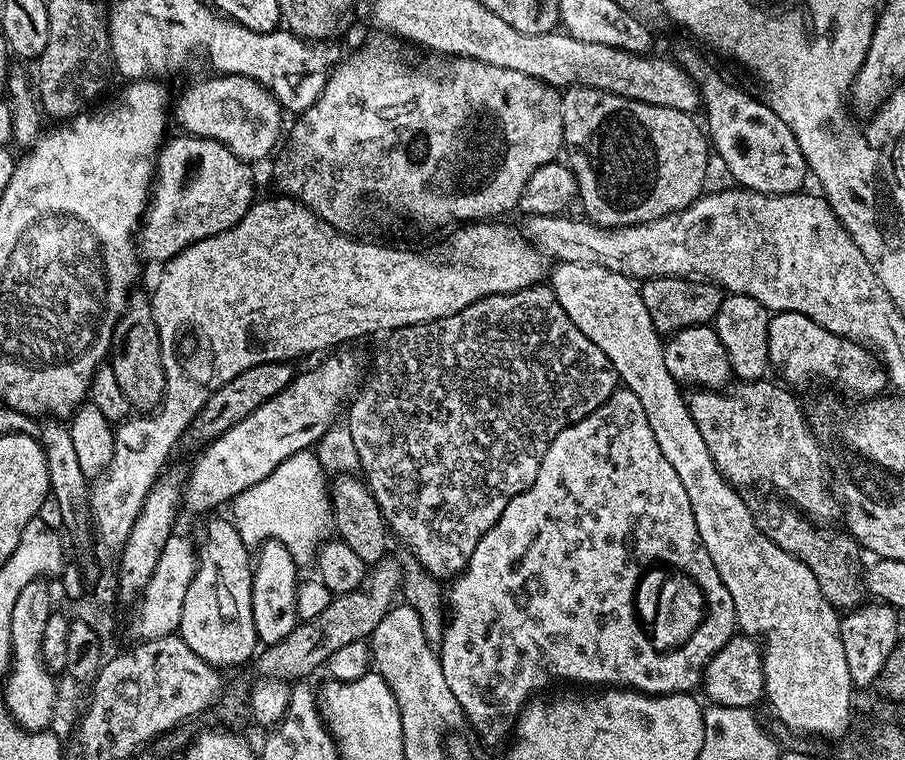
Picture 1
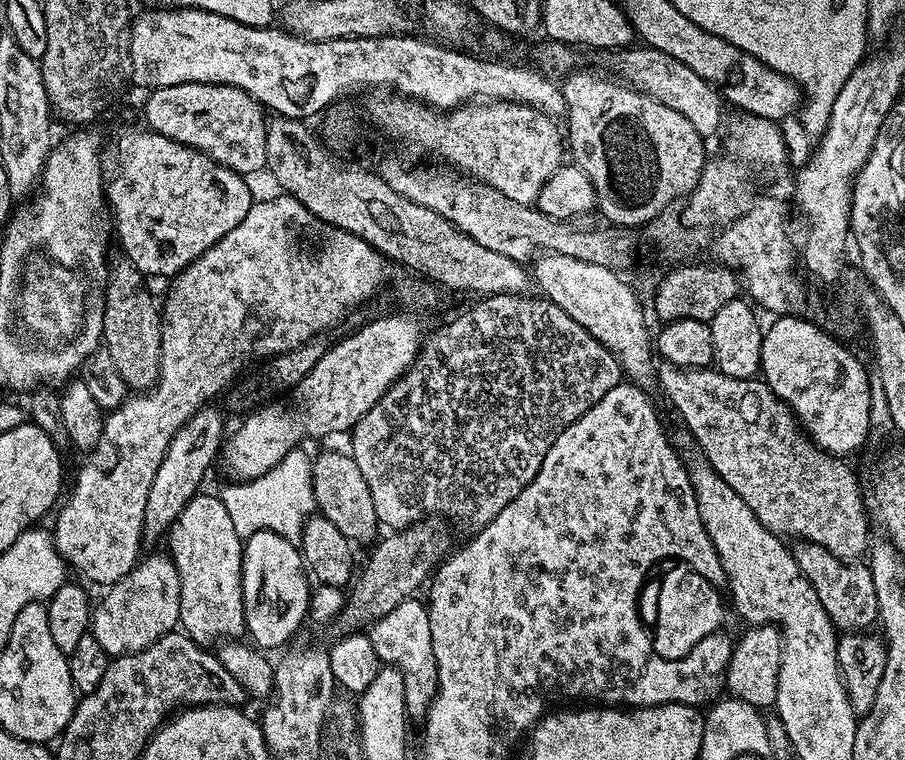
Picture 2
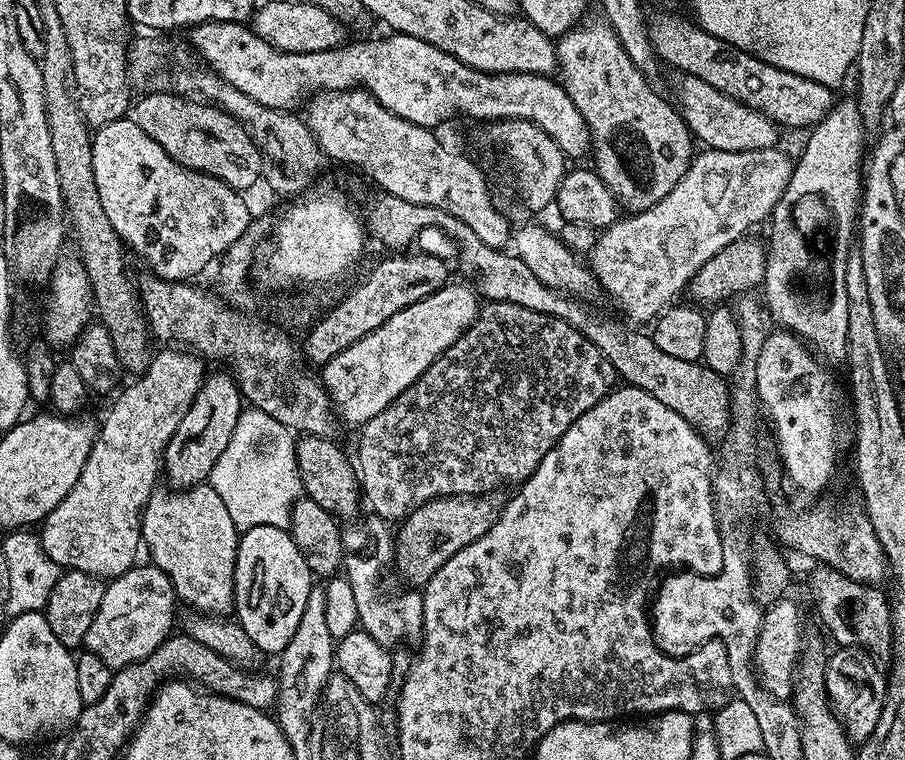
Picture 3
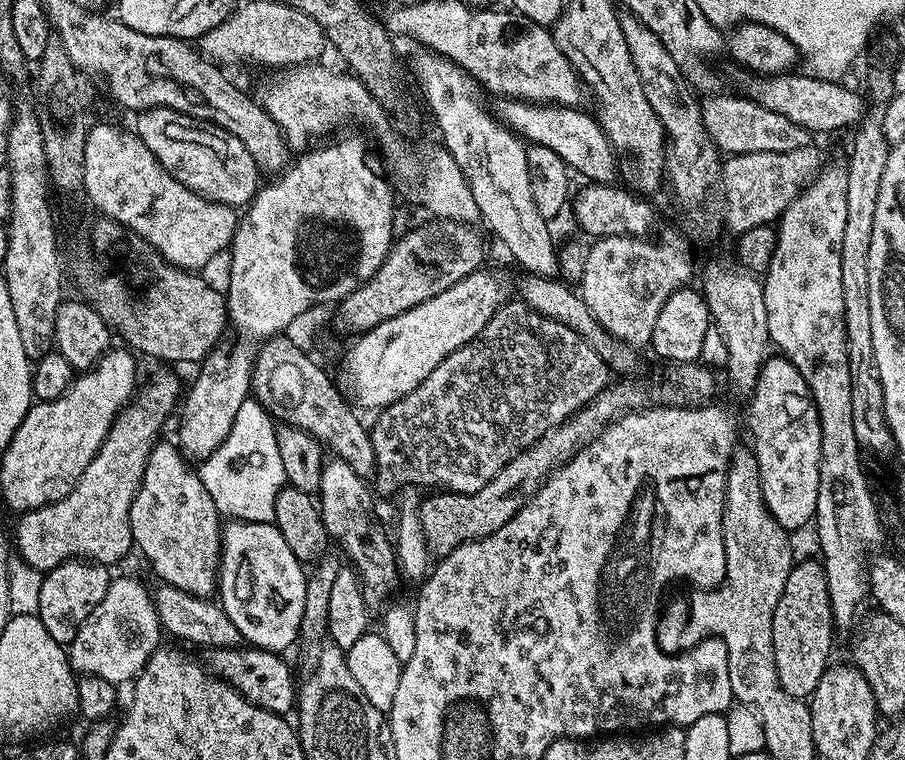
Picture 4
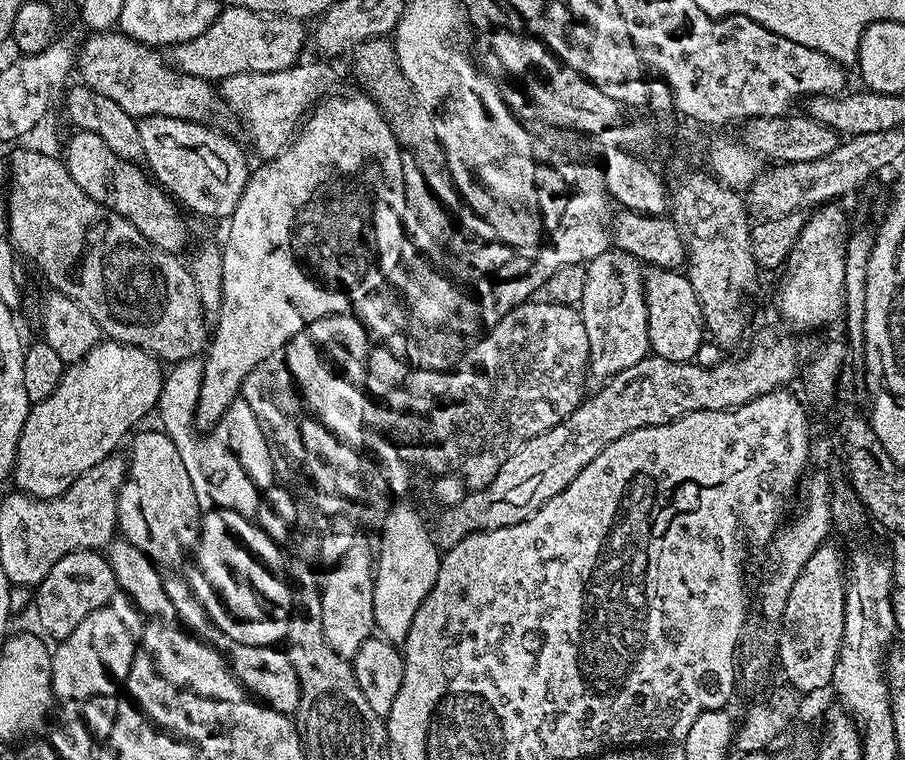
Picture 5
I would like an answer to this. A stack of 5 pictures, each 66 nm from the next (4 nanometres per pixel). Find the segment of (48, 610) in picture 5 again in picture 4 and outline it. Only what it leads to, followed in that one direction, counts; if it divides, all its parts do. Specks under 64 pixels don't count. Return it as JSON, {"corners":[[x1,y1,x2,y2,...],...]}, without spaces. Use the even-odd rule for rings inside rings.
{"corners":[[66,560,57,568,52,568,42,582,42,595,38,598,39,618,42,626,50,630,50,638,65,646,71,644,74,634,90,618,94,606,106,598,106,590,110,583,109,569,103,564,91,560]]}

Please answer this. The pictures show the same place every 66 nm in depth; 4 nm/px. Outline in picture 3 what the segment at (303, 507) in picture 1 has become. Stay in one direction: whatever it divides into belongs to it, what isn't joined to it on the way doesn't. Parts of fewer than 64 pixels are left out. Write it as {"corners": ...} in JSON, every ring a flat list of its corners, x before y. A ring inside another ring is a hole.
{"corners":[[245,407,238,426,234,426,230,446,226,446,222,458,214,462,210,483,218,490,218,498,226,502,226,511,234,518,237,529,254,526,287,529,292,523,292,508,302,496,294,440,289,429,269,419,260,409]]}

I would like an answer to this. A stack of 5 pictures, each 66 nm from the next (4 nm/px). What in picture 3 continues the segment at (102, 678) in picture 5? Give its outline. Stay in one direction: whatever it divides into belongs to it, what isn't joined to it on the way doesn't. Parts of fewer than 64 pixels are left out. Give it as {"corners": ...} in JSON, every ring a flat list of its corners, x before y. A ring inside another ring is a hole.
{"corners":[[134,566,124,575,107,581,102,602,98,606,98,614,94,614,94,622,90,622,90,630,86,630,83,647,96,654,108,668,113,670,145,660,150,654,154,654,154,650,158,650,161,642,167,640,173,631,172,611,175,610,176,604,178,605,178,597,170,578,162,569,155,566,140,567]]}

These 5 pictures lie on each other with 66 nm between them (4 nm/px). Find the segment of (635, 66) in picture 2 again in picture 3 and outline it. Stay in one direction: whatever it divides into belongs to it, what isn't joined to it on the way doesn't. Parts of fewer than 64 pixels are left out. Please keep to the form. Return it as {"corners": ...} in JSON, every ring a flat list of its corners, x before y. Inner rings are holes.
{"corners":[[681,75,676,84,676,100,678,111,684,117,689,132,705,149,720,151,750,151,759,148,774,148,781,142,781,129,766,114,722,94,710,82,702,82,702,78]]}

